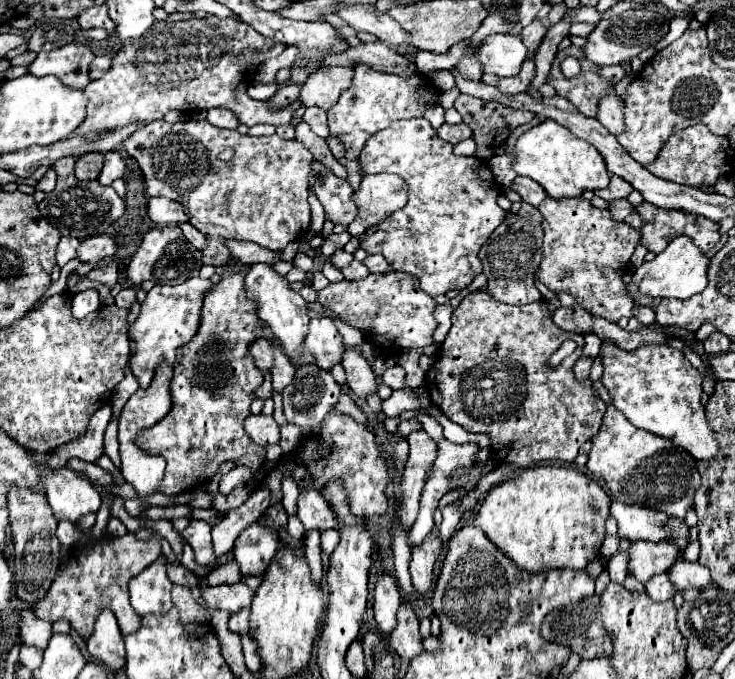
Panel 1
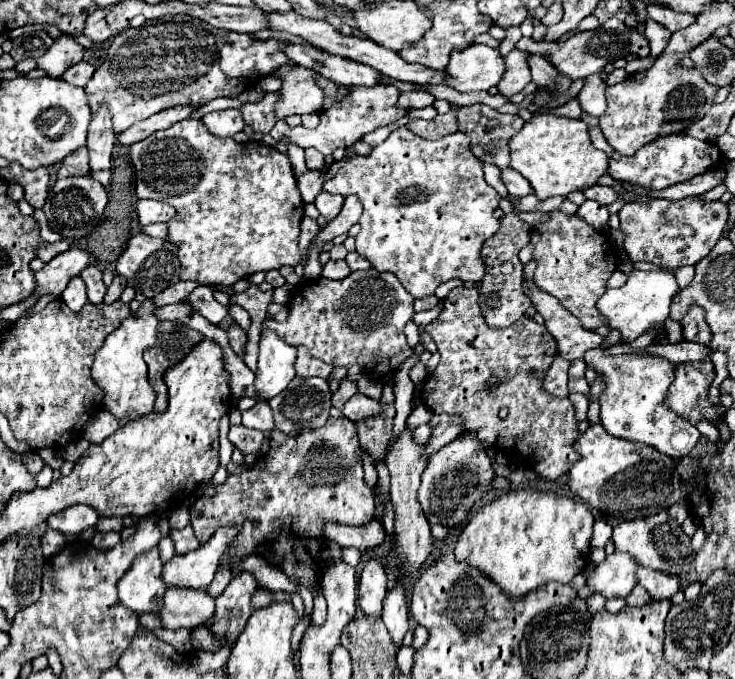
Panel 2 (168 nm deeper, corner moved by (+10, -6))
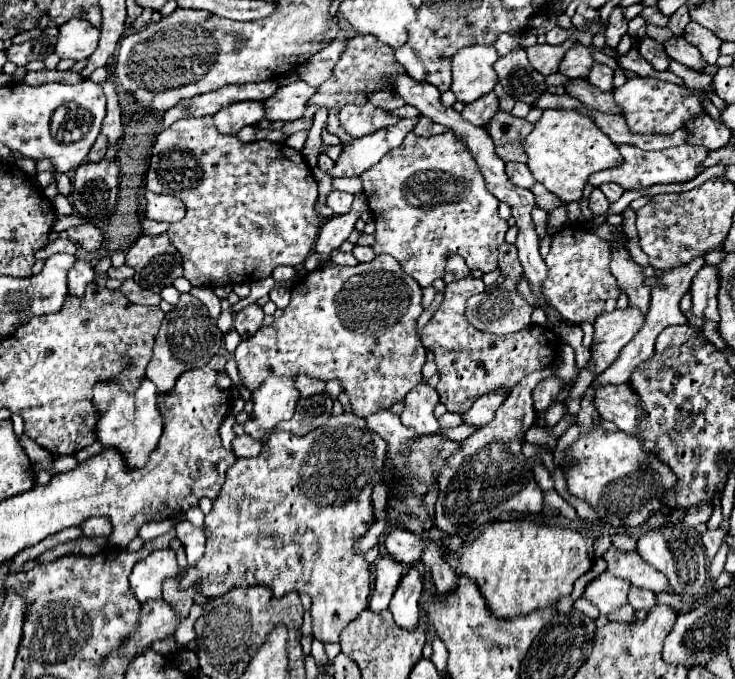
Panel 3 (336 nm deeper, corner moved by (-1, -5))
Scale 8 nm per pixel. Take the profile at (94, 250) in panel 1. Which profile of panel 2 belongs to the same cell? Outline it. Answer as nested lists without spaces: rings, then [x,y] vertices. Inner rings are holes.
[[[69,249],[65,253],[59,253],[57,257],[53,257],[53,261],[45,263],[43,269],[35,273],[37,289],[33,291],[33,295],[59,295],[69,279],[79,275],[89,263],[91,257],[87,251]]]

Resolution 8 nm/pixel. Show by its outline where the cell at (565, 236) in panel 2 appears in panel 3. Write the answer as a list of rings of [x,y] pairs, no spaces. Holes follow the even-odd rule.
[[[564,226],[562,230],[556,232],[556,238],[552,238],[550,244],[550,254],[544,258],[548,264],[548,280],[544,282],[544,296],[548,296],[548,302],[572,324],[582,324],[590,322],[594,324],[596,318],[602,312],[612,312],[616,308],[618,300],[618,284],[616,278],[610,272],[610,262],[612,262],[612,246],[610,242],[598,238],[594,232],[582,228],[582,226]]]

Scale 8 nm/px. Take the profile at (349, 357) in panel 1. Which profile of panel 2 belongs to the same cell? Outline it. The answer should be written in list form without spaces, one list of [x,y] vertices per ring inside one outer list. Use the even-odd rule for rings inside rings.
[[[355,393],[345,403],[343,415],[351,421],[363,421],[363,419],[369,419],[369,417],[377,417],[377,415],[381,415],[381,403],[371,399],[371,397],[365,397],[363,393]]]

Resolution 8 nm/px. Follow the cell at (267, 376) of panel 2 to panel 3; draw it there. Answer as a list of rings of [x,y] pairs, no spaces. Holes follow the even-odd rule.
[[[270,376],[252,392],[254,414],[244,424],[244,432],[262,442],[268,430],[292,416],[298,398],[300,392],[296,390],[294,376]]]

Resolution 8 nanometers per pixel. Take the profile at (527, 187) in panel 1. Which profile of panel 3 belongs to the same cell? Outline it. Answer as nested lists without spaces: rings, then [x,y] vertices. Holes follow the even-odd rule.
[[[508,162],[508,164],[506,164],[506,174],[508,174],[510,182],[512,182],[514,186],[518,186],[518,188],[530,190],[530,188],[536,184],[536,180],[534,180],[534,176],[528,172],[528,166],[526,166],[526,164]]]

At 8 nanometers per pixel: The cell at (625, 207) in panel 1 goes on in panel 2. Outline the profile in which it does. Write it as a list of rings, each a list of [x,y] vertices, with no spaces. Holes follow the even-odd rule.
[[[585,201],[579,209],[577,209],[577,215],[587,221],[589,225],[593,225],[593,229],[601,231],[607,227],[607,221],[609,221],[609,211],[605,205],[597,203],[597,201]]]

